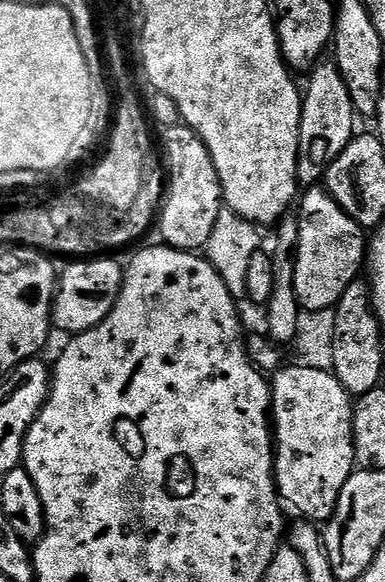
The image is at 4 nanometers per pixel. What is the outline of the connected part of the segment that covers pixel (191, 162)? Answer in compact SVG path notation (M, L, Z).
M182 123L162 130L163 149L167 152L167 169L171 172L171 182L167 185L167 198L163 201L163 214L159 217L159 233L164 242L172 249L199 251L206 246L209 235L217 223L217 215L224 208L223 188L217 175L217 167L211 158L209 147L192 129Z

